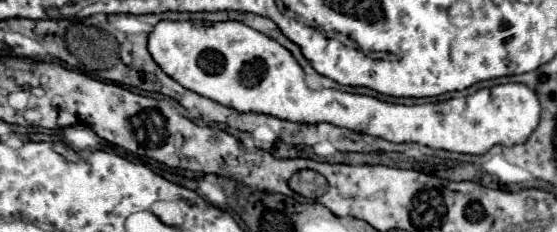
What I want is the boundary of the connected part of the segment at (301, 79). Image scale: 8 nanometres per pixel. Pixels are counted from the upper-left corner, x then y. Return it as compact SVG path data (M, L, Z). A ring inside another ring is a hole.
M159 21L153 25L153 31L149 33L147 49L153 57L153 61L179 85L185 89L191 89L207 99L213 99L225 107L237 109L237 111L251 111L251 113L265 113L273 115L285 121L295 123L331 123L343 129L351 129L357 133L367 133L373 137L381 137L391 143L419 143L427 145L431 149L445 149L455 153L471 153L471 155L483 155L493 145L517 145L527 141L527 137L535 131L539 125L539 99L535 97L535 91L529 89L523 83L507 83L507 85L495 85L491 89L479 89L473 95L449 99L449 101L437 101L437 103L425 103L425 105L395 105L385 103L369 95L357 95L347 93L339 89L319 89L313 91L305 83L305 73L293 53L279 45L275 39L239 23L239 21Z

